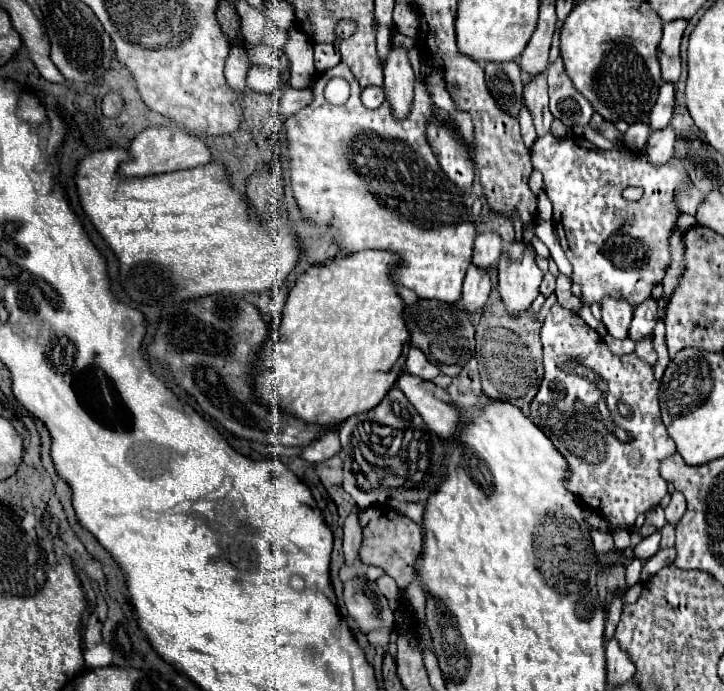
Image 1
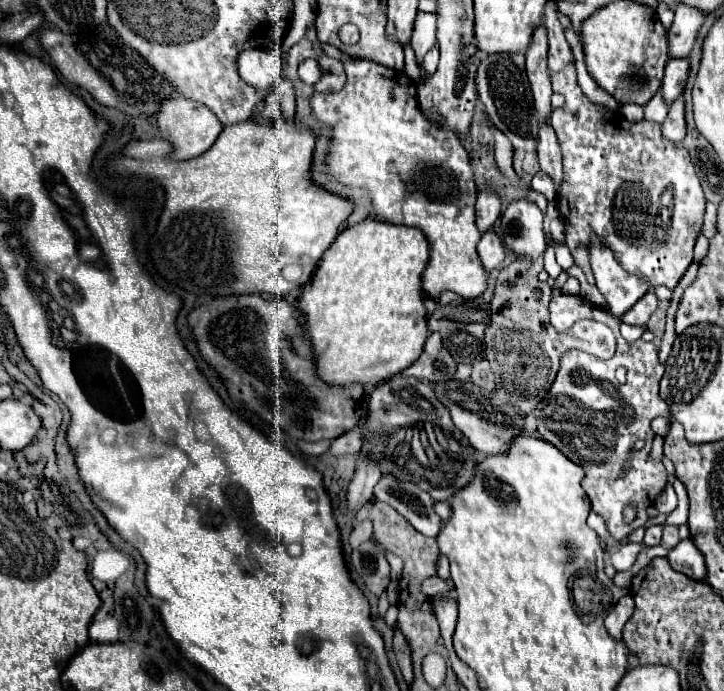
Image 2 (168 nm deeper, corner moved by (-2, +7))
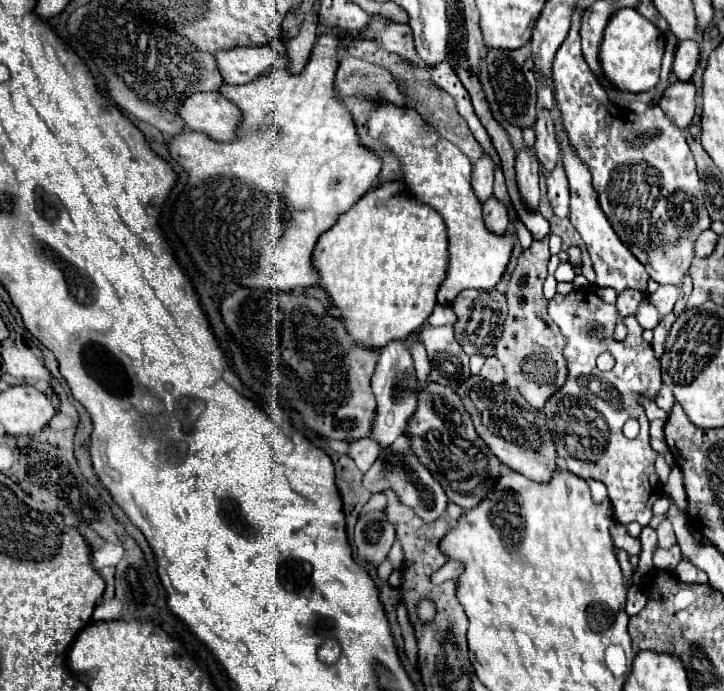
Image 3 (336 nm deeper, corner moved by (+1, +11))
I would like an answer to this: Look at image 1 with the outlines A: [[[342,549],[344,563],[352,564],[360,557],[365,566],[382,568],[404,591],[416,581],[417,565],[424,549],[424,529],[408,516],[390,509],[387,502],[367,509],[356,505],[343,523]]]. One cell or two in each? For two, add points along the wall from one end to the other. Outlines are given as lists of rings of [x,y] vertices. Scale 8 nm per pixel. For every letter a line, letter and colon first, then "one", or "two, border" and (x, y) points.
A: two, border (364, 509), (359, 515), (361, 538), (358, 556)

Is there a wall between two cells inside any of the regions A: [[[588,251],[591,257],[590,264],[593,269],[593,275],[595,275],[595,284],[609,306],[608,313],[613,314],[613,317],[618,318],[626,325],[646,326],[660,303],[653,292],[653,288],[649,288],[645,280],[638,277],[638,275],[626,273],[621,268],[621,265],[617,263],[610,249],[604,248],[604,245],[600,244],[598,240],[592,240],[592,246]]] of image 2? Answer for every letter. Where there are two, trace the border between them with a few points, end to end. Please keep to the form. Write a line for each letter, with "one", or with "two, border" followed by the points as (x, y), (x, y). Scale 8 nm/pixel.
A: two, border (650, 288), (623, 316), (618, 318)

